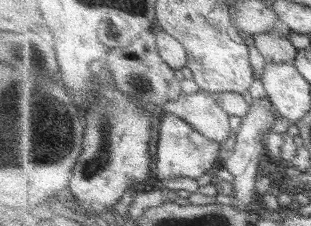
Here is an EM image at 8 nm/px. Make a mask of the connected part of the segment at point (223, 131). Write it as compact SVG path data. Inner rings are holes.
M209 92L185 94L163 107L164 113L182 117L212 141L225 142L231 135L231 114Z

